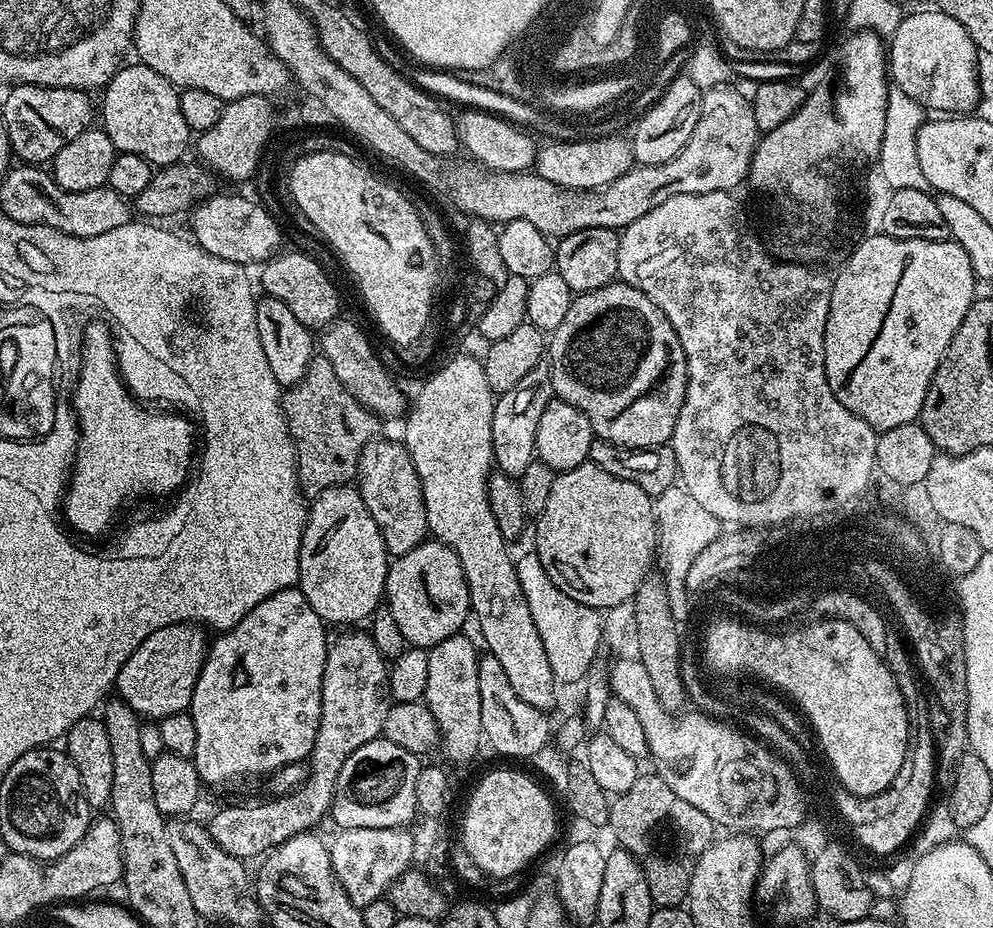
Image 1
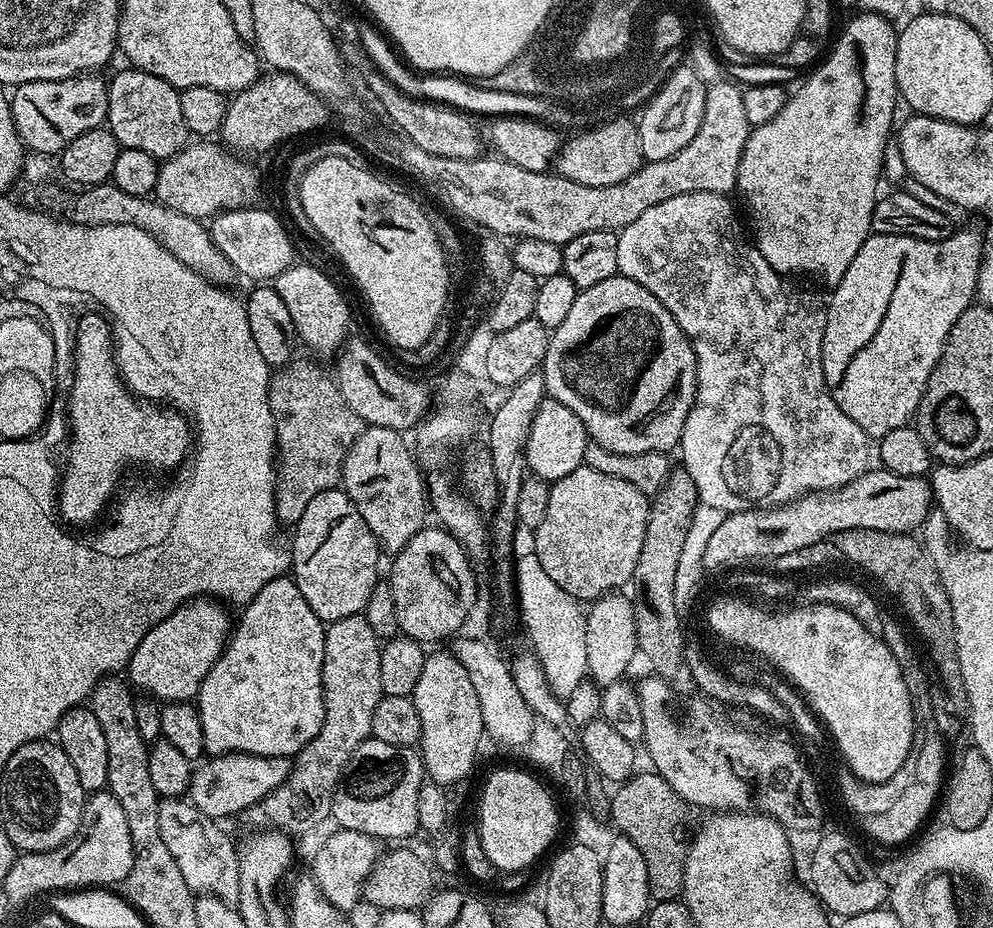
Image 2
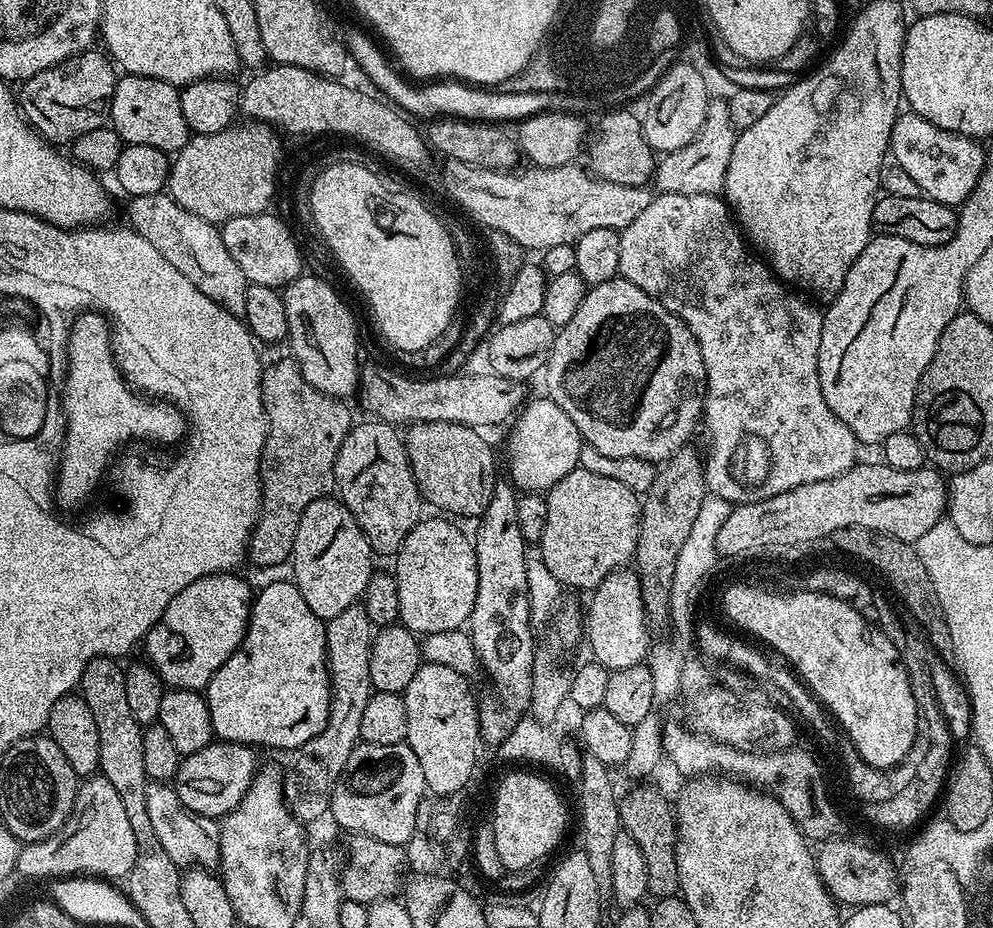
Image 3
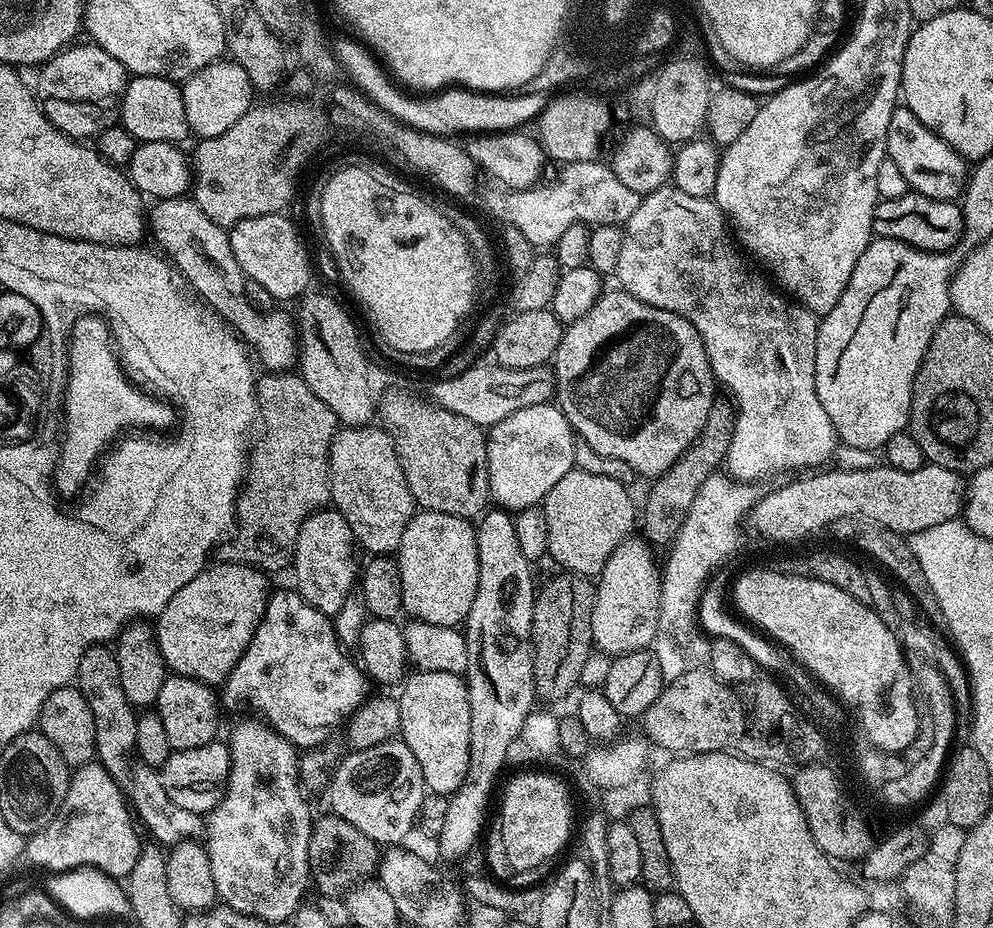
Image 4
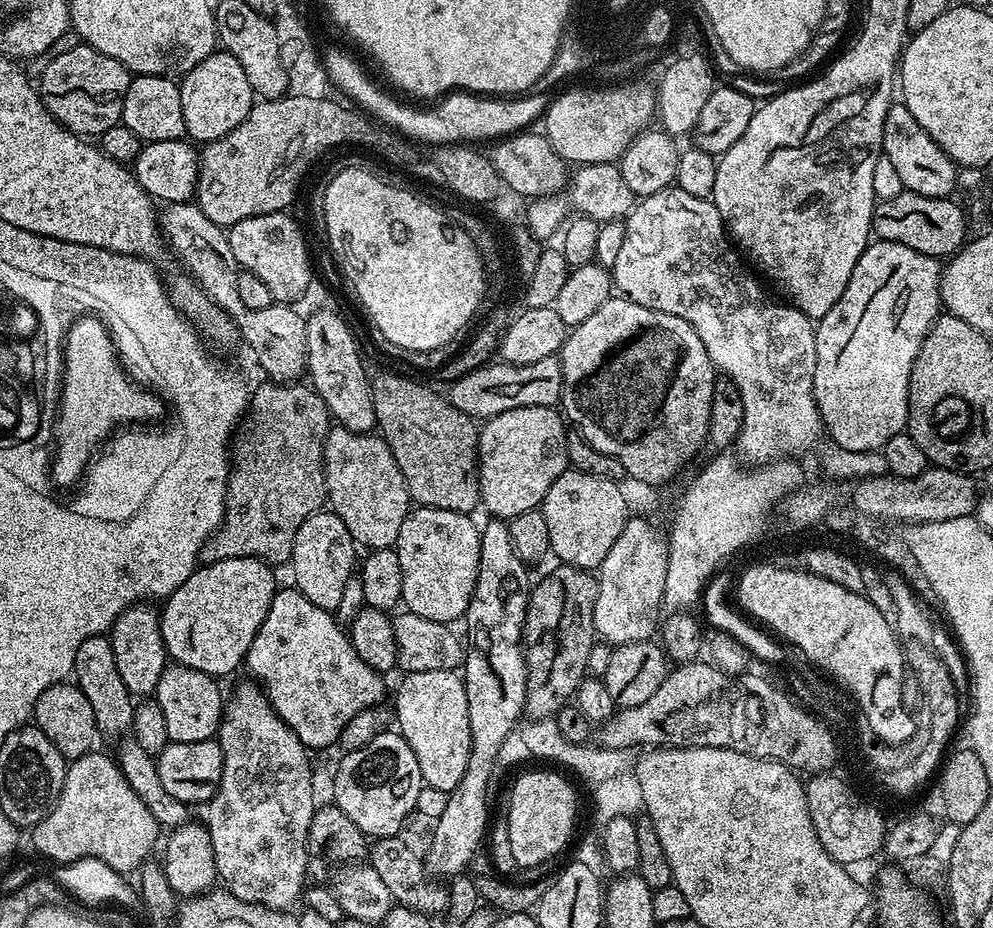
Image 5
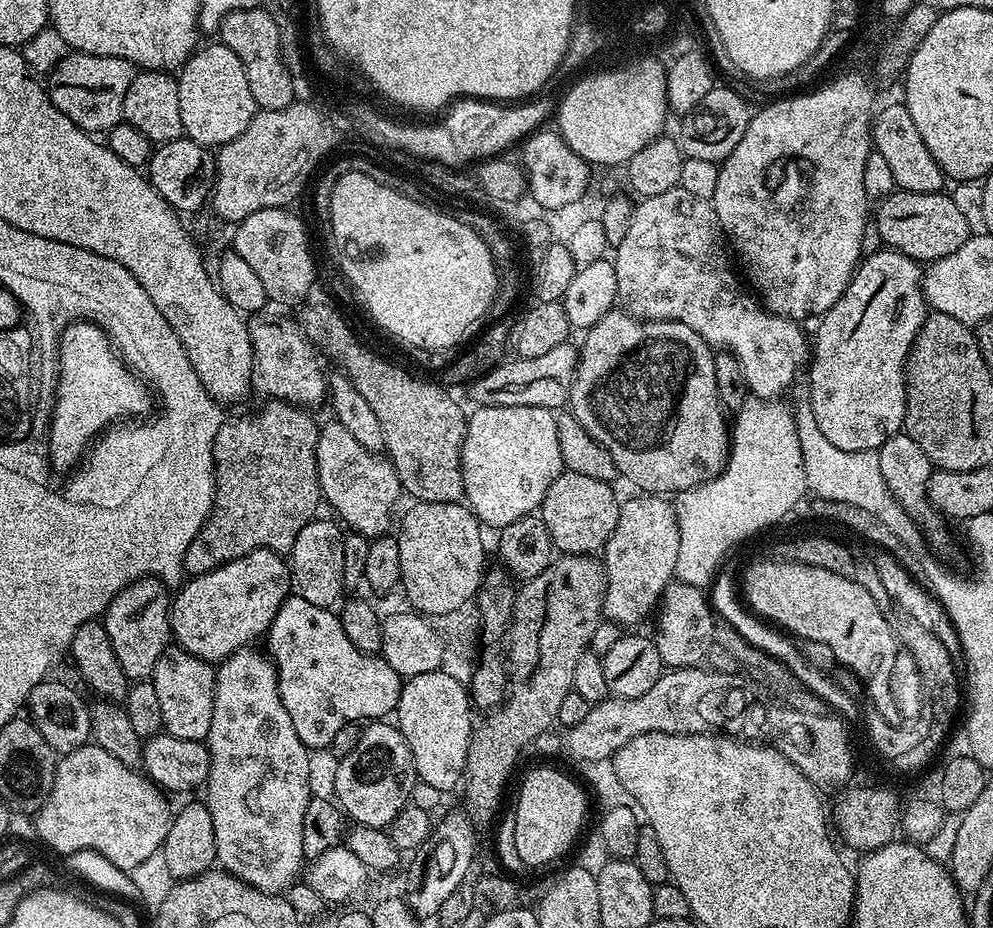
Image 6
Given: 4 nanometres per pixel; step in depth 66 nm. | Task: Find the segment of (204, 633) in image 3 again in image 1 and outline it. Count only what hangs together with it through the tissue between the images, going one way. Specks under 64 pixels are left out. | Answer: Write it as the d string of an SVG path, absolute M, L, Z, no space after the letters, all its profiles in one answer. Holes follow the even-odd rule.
M171 624L154 630L118 670L114 688L119 699L126 702L145 721L159 722L170 714L188 712L192 706L194 686L204 665L206 640L203 627L190 624Z

